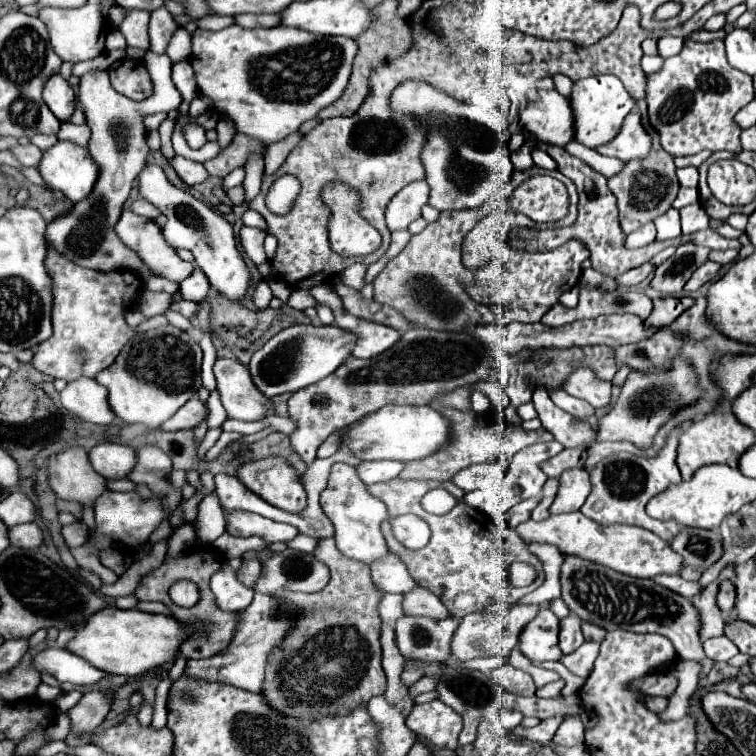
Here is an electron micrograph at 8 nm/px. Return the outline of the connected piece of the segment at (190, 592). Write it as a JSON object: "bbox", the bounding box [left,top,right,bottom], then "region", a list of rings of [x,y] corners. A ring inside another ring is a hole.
{"bbox":[169,580,199,606],"region":[[[179,580],[169,589],[171,600],[178,606],[195,606],[199,602],[199,588],[195,582]]]}

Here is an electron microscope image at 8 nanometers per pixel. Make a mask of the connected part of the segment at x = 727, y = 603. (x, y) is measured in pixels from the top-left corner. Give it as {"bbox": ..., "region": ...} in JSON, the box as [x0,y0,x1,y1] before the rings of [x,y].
{"bbox":[717,580,735,612],"region":[[[725,580],[721,584],[721,590],[717,594],[717,604],[725,612],[731,612],[735,608],[735,586],[733,586],[731,580]]]}

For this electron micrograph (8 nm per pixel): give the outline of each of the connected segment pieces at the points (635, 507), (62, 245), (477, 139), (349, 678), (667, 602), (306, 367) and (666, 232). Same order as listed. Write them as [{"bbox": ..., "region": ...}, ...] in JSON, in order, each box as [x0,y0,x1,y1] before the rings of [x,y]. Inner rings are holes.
[{"bbox":[581,430,681,540],"region":[[[675,430],[669,438],[665,448],[651,460],[647,458],[637,458],[633,454],[615,454],[611,458],[605,458],[603,462],[599,462],[599,466],[595,466],[595,470],[591,472],[591,484],[593,490],[587,498],[587,502],[581,506],[581,512],[595,520],[597,524],[631,524],[631,526],[641,526],[653,534],[657,534],[663,540],[671,540],[675,536],[675,530],[679,530],[679,524],[675,520],[655,520],[645,512],[647,502],[665,492],[669,486],[673,484],[681,484],[681,474],[675,462],[677,456],[677,444],[679,444],[679,430]]]},{"bbox":[45,51,182,279],"region":[[[147,51],[143,63],[154,85],[153,96],[143,102],[135,102],[115,92],[108,72],[89,72],[80,77],[78,101],[81,108],[85,110],[87,126],[91,128],[87,150],[99,166],[99,178],[87,198],[79,200],[77,204],[73,204],[73,208],[67,214],[47,224],[45,238],[51,246],[55,246],[61,254],[71,258],[79,266],[87,266],[103,272],[135,270],[139,277],[146,279],[152,273],[145,266],[145,262],[117,238],[115,224],[121,216],[123,202],[127,200],[133,182],[137,174],[143,170],[149,154],[149,146],[145,140],[147,128],[143,124],[143,118],[149,114],[169,113],[177,109],[182,98],[172,81],[172,61],[167,54],[158,55]]]},{"bbox":[391,82,513,211],"region":[[[403,82],[391,96],[393,110],[413,114],[427,124],[423,166],[431,186],[429,205],[440,211],[475,209],[489,200],[513,176],[509,124],[505,116],[457,102],[425,82]]]},{"bbox":[263,538,387,718],"region":[[[333,538],[319,540],[317,544],[317,560],[323,562],[331,570],[331,582],[325,586],[323,592],[319,594],[307,594],[301,596],[303,604],[315,602],[319,608],[311,612],[311,618],[297,620],[293,630],[285,634],[279,646],[271,650],[267,656],[267,668],[265,668],[265,682],[263,682],[263,698],[267,700],[269,706],[273,706],[277,712],[285,716],[295,716],[295,718],[323,718],[323,716],[347,716],[353,712],[357,706],[367,704],[373,696],[381,696],[383,690],[387,688],[385,672],[381,668],[381,644],[379,644],[379,590],[371,582],[369,566],[351,560],[343,556]],[[327,602],[337,602],[337,608],[325,608]]]},{"bbox":[561,554,713,675],"region":[[[563,554],[561,564],[561,598],[569,606],[573,614],[581,620],[597,624],[605,630],[629,630],[629,632],[657,632],[667,636],[677,654],[685,660],[701,662],[705,668],[705,675],[713,662],[710,658],[703,658],[701,642],[699,642],[699,614],[689,600],[683,596],[655,584],[653,580],[645,578],[631,578],[619,574],[607,566],[583,560],[579,556]]]},{"bbox":[249,324,357,398],"region":[[[295,324],[283,328],[261,350],[253,354],[249,372],[253,376],[255,386],[269,398],[285,392],[297,392],[333,374],[351,356],[355,342],[357,342],[355,334],[339,326]]]},{"bbox":[655,208,681,240],"region":[[[669,208],[667,214],[655,218],[655,226],[657,226],[657,240],[671,240],[681,236],[681,226],[679,226],[679,210]]]}]

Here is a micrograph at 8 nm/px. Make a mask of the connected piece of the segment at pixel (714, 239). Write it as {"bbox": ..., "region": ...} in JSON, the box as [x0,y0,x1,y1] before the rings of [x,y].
{"bbox":[679,230,741,250],"region":[[[701,230],[701,232],[695,232],[695,234],[691,234],[691,236],[681,236],[679,240],[681,240],[681,244],[685,244],[685,242],[693,242],[693,244],[709,246],[709,248],[715,248],[715,250],[725,250],[725,248],[741,248],[739,240],[723,238],[723,236],[719,236],[717,232],[713,232],[713,230]]]}

